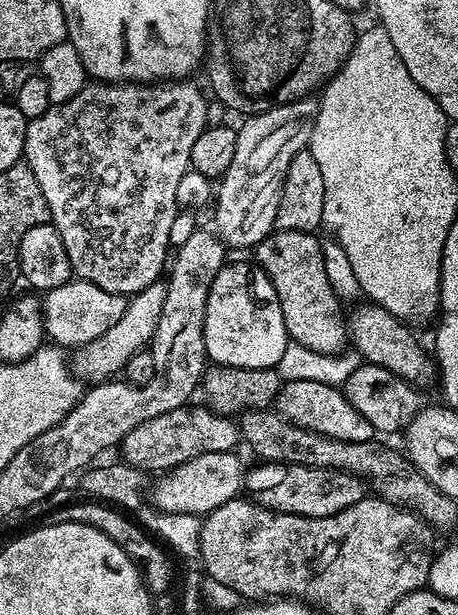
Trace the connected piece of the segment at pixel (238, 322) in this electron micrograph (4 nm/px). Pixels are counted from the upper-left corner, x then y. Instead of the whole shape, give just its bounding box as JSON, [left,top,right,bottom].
[204,263,288,368]

